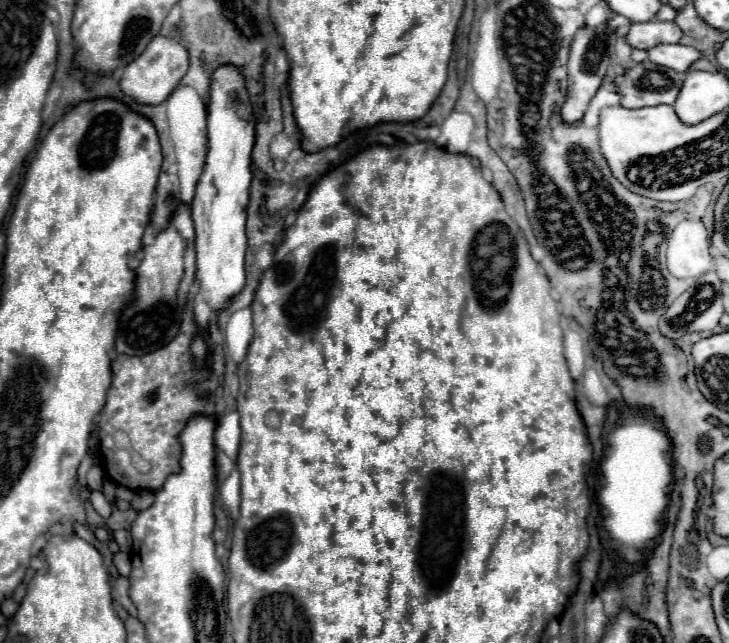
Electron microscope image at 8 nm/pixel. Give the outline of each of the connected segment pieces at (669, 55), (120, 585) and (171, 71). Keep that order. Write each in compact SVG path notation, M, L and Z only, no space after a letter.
M656 45L648 49L648 59L656 65L664 65L676 69L680 73L688 73L690 67L702 57L702 53L694 47L686 45Z
M118 577L118 579L114 581L112 597L114 597L114 601L116 601L118 605L122 605L128 613L134 613L134 603L132 603L128 591L130 591L130 581L128 581L126 577Z
M156 35L148 43L144 53L138 55L132 63L128 63L128 67L126 67L126 71L120 79L120 87L126 95L134 97L140 103L158 105L158 103L168 99L172 89L176 89L176 85L186 75L188 67L190 67L188 49L178 39L172 39L172 37L166 37L166 35Z

